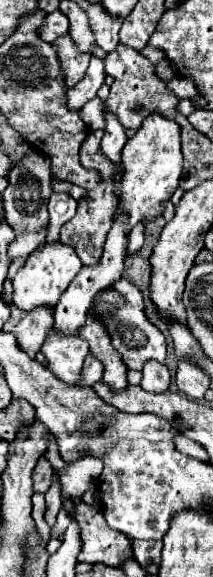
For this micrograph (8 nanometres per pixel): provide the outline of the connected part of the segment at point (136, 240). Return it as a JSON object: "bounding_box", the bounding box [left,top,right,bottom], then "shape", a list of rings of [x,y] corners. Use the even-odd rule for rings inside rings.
{"bounding_box":[127,225,143,255],"shape":[[[137,225],[137,229],[133,229],[129,233],[129,243],[127,243],[127,255],[137,253],[143,247],[143,225]]]}

